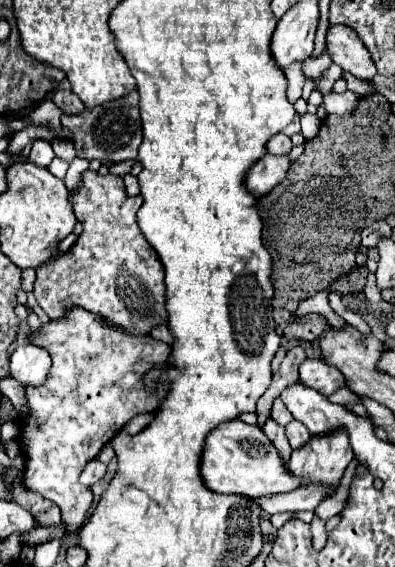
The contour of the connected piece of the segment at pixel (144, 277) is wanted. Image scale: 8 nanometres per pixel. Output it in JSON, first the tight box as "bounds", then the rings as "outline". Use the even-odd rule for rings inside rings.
{"bounds":[33,170,165,334],"outline":[[[93,170],[83,172],[79,186],[69,196],[83,232],[69,252],[35,268],[37,280],[33,294],[39,306],[49,318],[59,318],[69,306],[83,306],[135,334],[149,334],[153,326],[165,324],[163,266],[135,222],[135,212],[143,204],[143,198],[127,196],[121,176],[101,176]]]}

